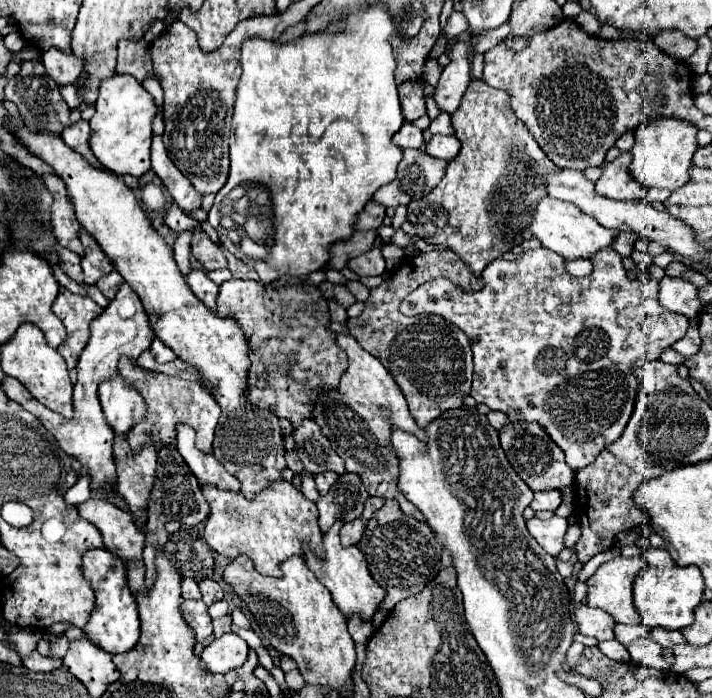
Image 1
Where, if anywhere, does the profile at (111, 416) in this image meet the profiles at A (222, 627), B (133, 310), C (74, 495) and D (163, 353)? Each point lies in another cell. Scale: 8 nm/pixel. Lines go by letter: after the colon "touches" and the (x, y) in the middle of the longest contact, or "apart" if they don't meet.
A: apart
B: touches (101, 405)
C: apart
D: apart

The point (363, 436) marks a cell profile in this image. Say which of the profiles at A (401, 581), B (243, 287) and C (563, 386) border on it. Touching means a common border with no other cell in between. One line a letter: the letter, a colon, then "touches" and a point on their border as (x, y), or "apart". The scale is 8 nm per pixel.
A: touches (405, 513)
B: touches (340, 376)
C: apart

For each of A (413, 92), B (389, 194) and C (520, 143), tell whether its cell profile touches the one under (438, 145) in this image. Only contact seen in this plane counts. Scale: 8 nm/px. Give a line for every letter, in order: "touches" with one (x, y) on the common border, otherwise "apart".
A: apart
B: touches (436, 157)
C: touches (459, 149)

